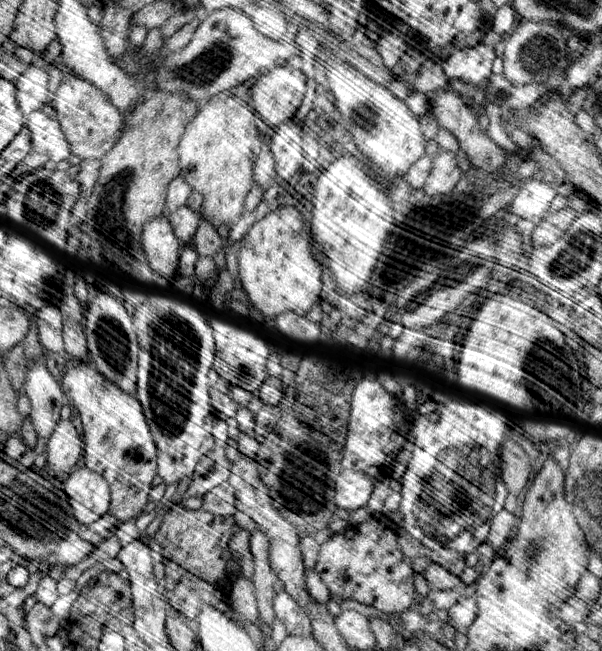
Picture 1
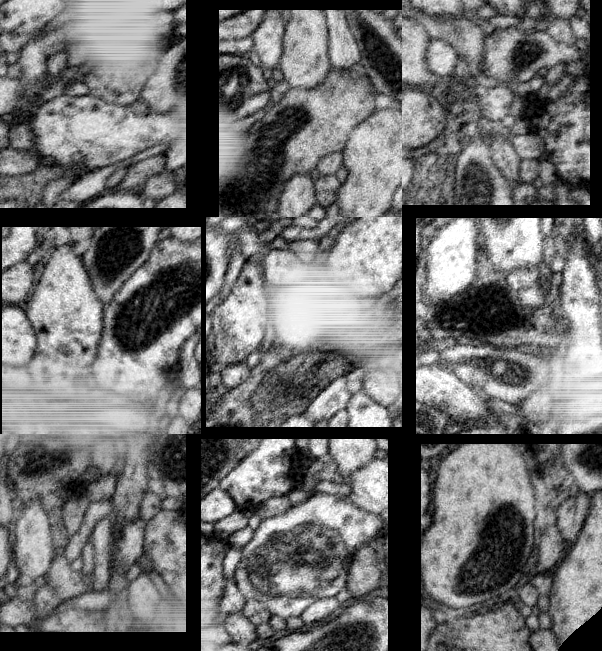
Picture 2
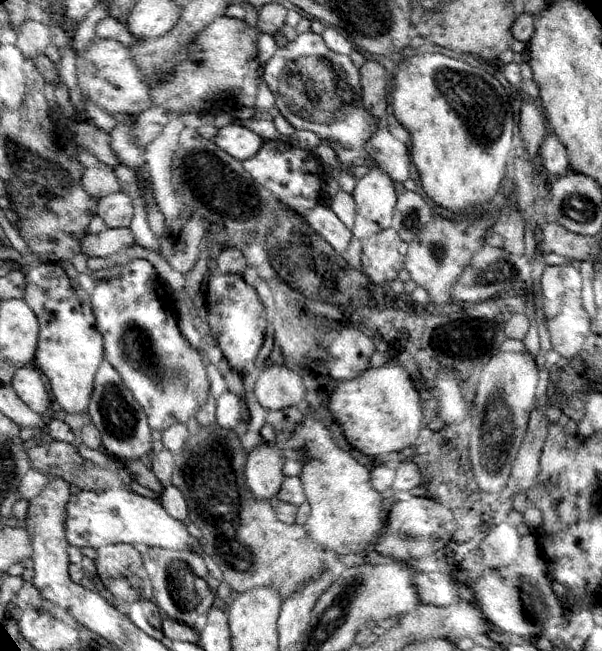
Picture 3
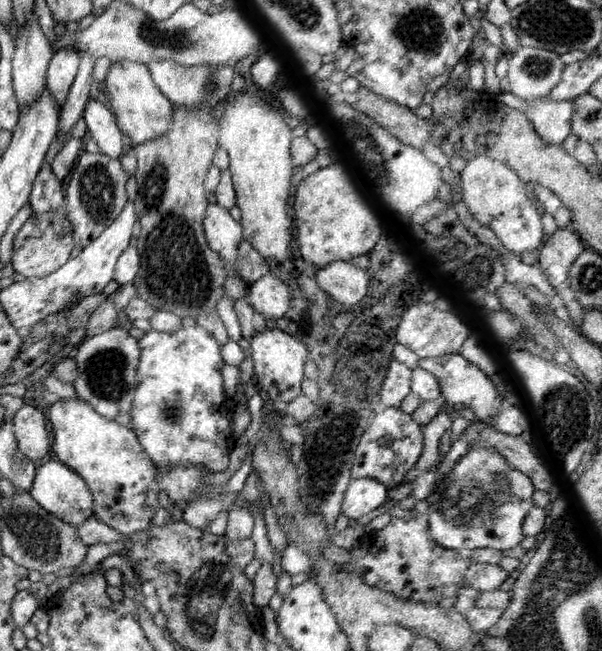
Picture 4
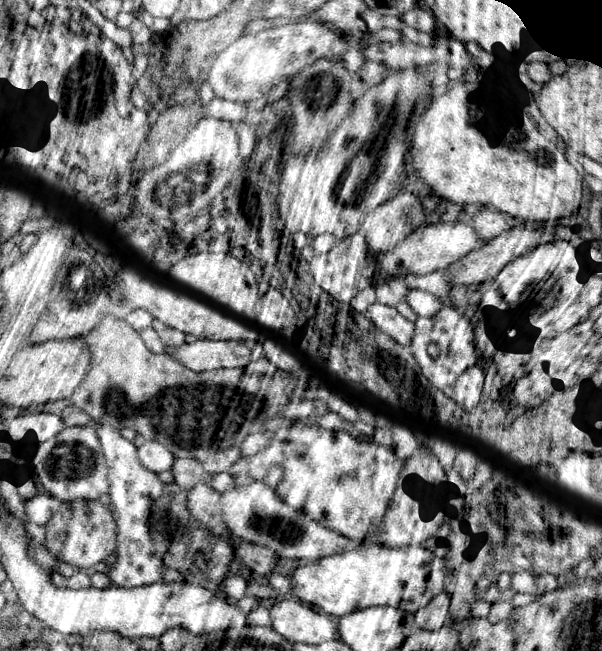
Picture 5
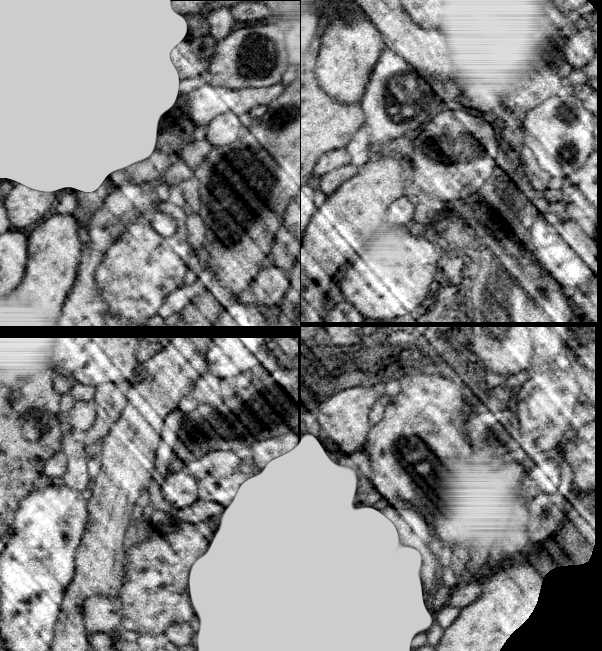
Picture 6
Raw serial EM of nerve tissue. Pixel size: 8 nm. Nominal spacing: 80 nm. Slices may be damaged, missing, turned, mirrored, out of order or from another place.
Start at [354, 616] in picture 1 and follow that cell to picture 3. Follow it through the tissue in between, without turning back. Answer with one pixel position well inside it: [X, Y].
[155, 13]

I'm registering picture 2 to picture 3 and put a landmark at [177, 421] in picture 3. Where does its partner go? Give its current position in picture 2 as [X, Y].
[184, 251]

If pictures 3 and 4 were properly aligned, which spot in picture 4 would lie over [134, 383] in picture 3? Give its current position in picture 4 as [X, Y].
[145, 380]

